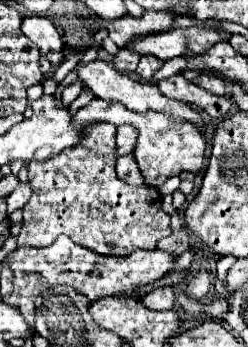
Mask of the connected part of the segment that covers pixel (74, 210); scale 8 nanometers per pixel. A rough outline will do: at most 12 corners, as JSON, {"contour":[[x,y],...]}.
{"contour":[[116,126],[30,162],[20,246],[102,256],[172,234],[152,186],[116,172]]}

